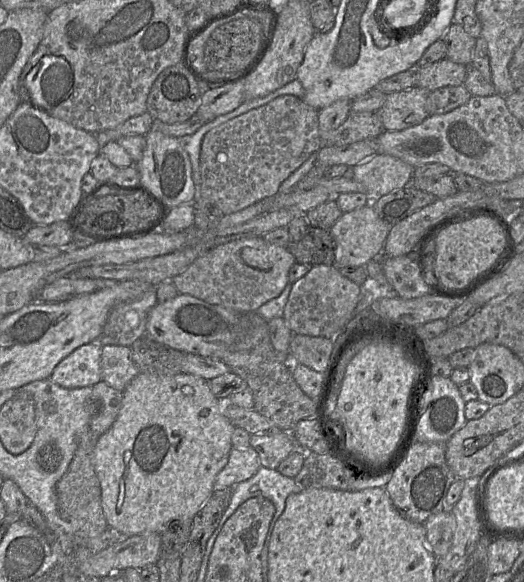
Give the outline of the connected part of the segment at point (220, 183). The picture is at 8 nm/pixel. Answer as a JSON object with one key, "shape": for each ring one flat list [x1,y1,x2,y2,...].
{"shape":[[283,95,241,114,205,134,201,144,199,197,209,199,223,215,238,212,279,192,281,183,323,147,318,110,294,95]]}

